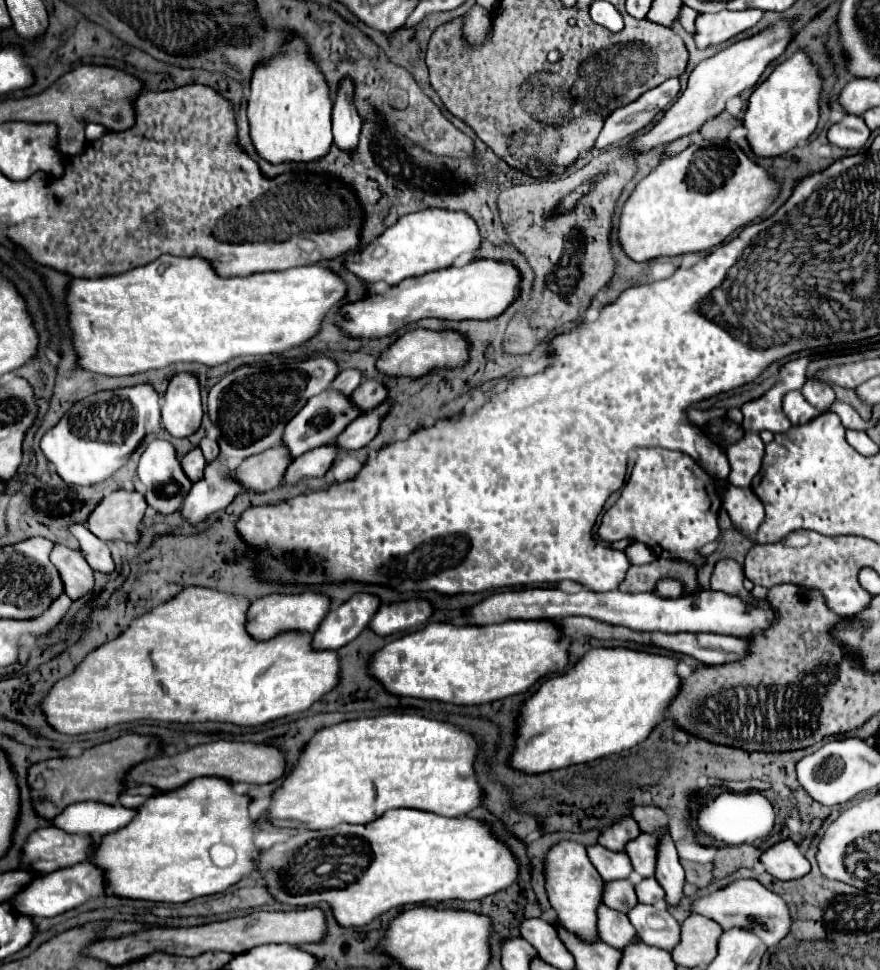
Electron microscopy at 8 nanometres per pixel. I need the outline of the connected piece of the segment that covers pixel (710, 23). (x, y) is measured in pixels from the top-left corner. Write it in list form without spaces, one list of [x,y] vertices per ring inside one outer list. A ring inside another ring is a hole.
[[[721,10],[715,14],[699,14],[695,20],[693,40],[697,48],[709,48],[727,42],[739,32],[755,26],[761,20],[761,10]]]

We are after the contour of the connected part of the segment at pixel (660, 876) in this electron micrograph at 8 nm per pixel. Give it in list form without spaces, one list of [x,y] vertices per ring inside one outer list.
[[[667,832],[659,834],[659,856],[657,856],[657,882],[665,890],[665,902],[669,906],[677,906],[683,898],[685,886],[685,870],[679,862],[675,844]]]

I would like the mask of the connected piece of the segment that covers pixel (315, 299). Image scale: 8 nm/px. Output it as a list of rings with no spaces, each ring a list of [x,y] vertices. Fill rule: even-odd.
[[[163,254],[157,260],[133,268],[129,272],[123,272],[119,276],[109,276],[109,278],[99,278],[99,280],[89,280],[89,278],[75,278],[69,286],[67,294],[67,306],[69,306],[69,326],[73,330],[73,340],[79,356],[79,366],[97,374],[107,374],[107,376],[129,376],[129,374],[139,374],[147,370],[157,370],[165,368],[169,364],[177,362],[199,362],[205,366],[221,366],[227,364],[233,358],[239,356],[263,356],[263,354],[279,354],[285,350],[299,348],[307,344],[311,338],[315,338],[321,330],[323,318],[327,312],[341,302],[347,296],[347,282],[335,274],[333,270],[325,268],[323,264],[313,264],[313,266],[301,266],[301,268],[291,268],[291,270],[281,270],[281,272],[255,272],[249,276],[219,276],[215,268],[211,266],[209,260],[203,256],[171,256]]]

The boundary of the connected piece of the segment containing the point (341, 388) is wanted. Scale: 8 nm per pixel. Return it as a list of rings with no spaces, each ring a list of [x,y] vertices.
[[[341,370],[337,374],[337,378],[331,382],[329,388],[339,392],[339,394],[349,396],[359,386],[359,382],[361,382],[361,372],[357,372],[357,370]]]

